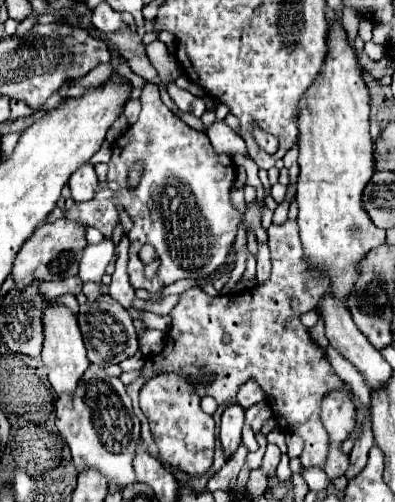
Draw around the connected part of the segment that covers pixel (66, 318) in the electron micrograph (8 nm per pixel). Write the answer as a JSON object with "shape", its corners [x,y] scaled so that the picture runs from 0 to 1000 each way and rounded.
{"shape":[[[132,600],[127,612],[116,612],[116,620],[106,624],[106,651],[111,651],[106,723],[122,735],[127,763],[132,763],[142,783],[182,783],[192,775],[203,751],[213,747],[213,739],[228,727],[228,719],[218,711],[208,663],[203,663],[203,651],[197,651],[197,635],[172,612]]]}

